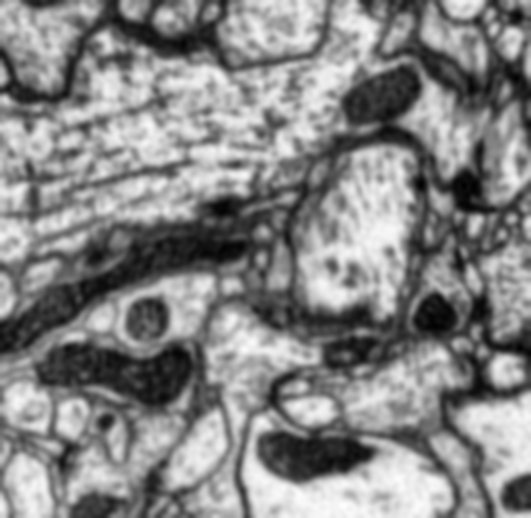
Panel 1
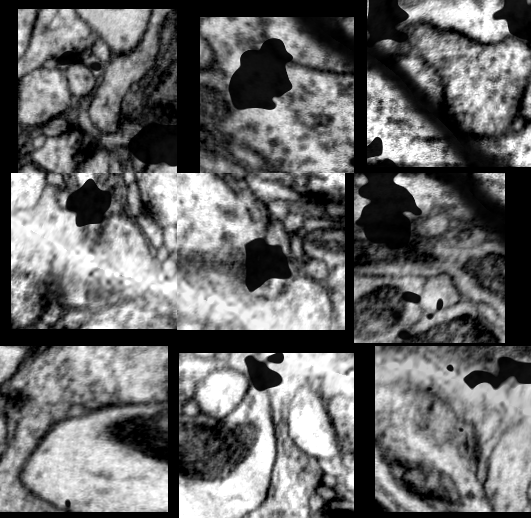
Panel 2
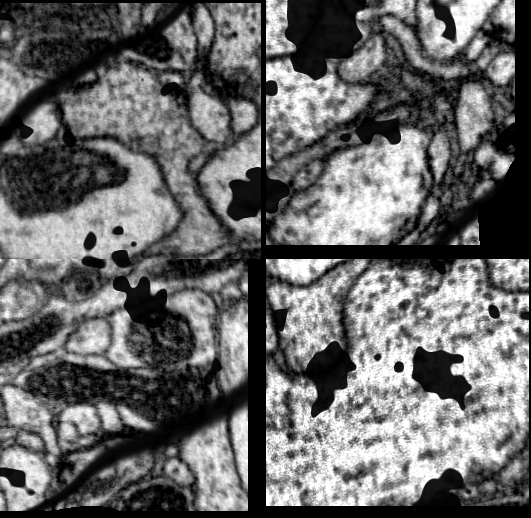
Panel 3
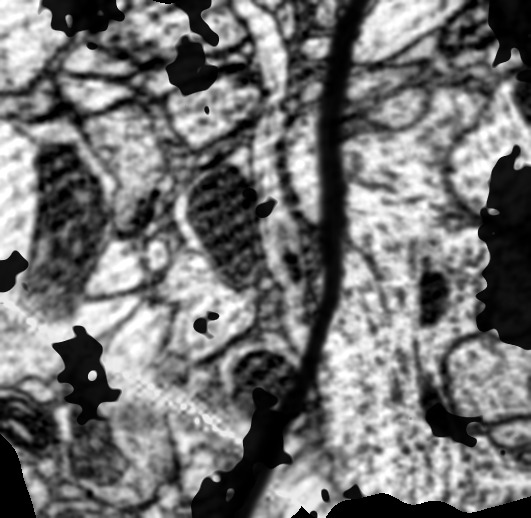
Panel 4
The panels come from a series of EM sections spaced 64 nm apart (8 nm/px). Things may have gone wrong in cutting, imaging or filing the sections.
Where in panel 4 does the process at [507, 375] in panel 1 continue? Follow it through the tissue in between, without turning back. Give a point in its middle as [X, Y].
[42, 209]

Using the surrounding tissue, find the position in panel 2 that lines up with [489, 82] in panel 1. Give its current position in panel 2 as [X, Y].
[96, 104]

